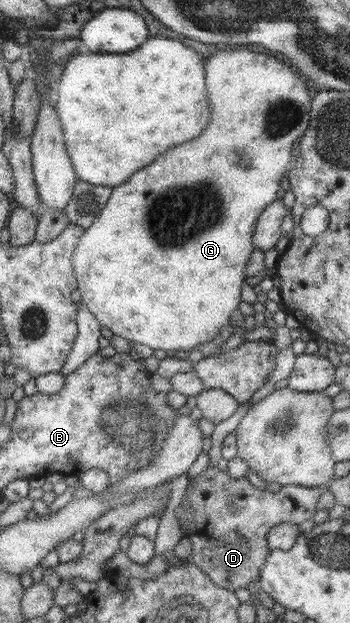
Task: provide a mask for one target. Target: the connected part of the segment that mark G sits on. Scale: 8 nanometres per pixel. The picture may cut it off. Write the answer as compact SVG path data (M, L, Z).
M240 49L240 51L220 51L220 53L214 53L214 55L210 55L210 57L208 57L208 61L206 61L206 65L204 65L204 67L206 67L206 83L208 83L206 91L208 91L208 101L210 101L210 109L212 109L212 111L210 111L210 123L206 125L206 129L204 129L204 131L202 131L202 133L200 133L194 141L186 141L186 145L178 145L176 149L166 151L166 153L164 153L162 157L158 157L152 165L146 165L144 169L140 169L138 173L134 173L134 175L132 175L132 177L130 177L125 183L112 188L106 203L100 210L100 213L82 233L80 240L76 243L76 250L74 250L74 254L72 254L73 270L77 281L77 289L80 292L82 299L79 303L84 304L86 309L89 309L90 313L92 313L95 317L95 320L102 327L108 328L114 335L126 338L132 344L142 343L142 345L146 345L146 347L150 347L152 350L160 349L160 351L189 352L191 349L197 348L198 345L202 345L202 343L206 343L213 337L216 337L216 335L218 335L218 331L220 331L224 325L229 323L231 313L237 309L238 303L240 303L240 287L242 287L242 283L244 283L244 279L246 277L245 267L250 254L254 251L251 238L255 229L256 219L258 219L258 216L262 213L262 210L266 207L266 204L276 200L276 191L279 189L280 180L284 177L286 172L288 173L292 166L292 161L294 160L292 155L292 145L300 142L301 137L304 136L304 132L306 132L306 128L308 128L308 112L310 112L310 97L312 97L312 95L310 95L310 89L308 89L308 85L304 83L304 79L300 79L300 75L298 75L298 73L294 73L294 71L292 71L288 65L284 65L282 61L278 61L278 59L274 59L274 57L268 57L268 55L264 55L264 53L254 53L254 51L244 51L244 49Z

